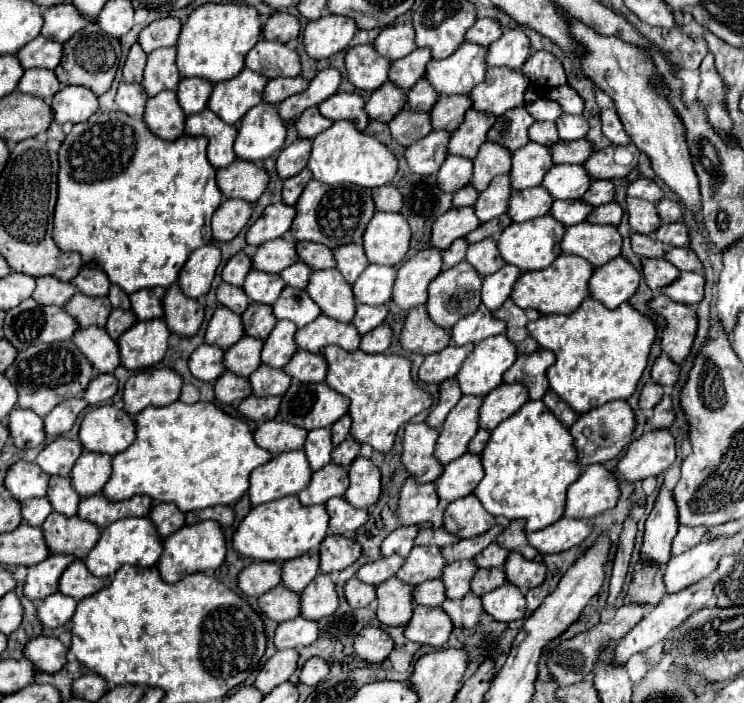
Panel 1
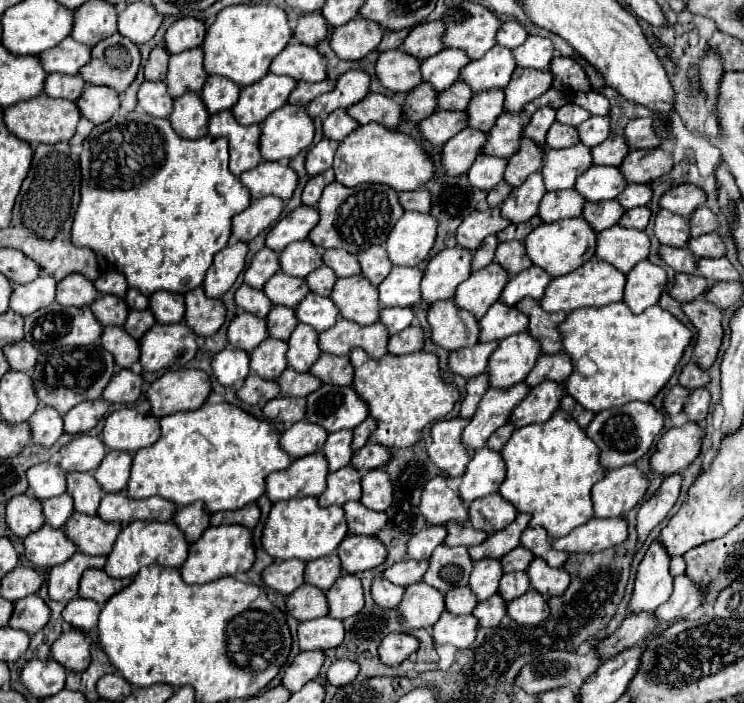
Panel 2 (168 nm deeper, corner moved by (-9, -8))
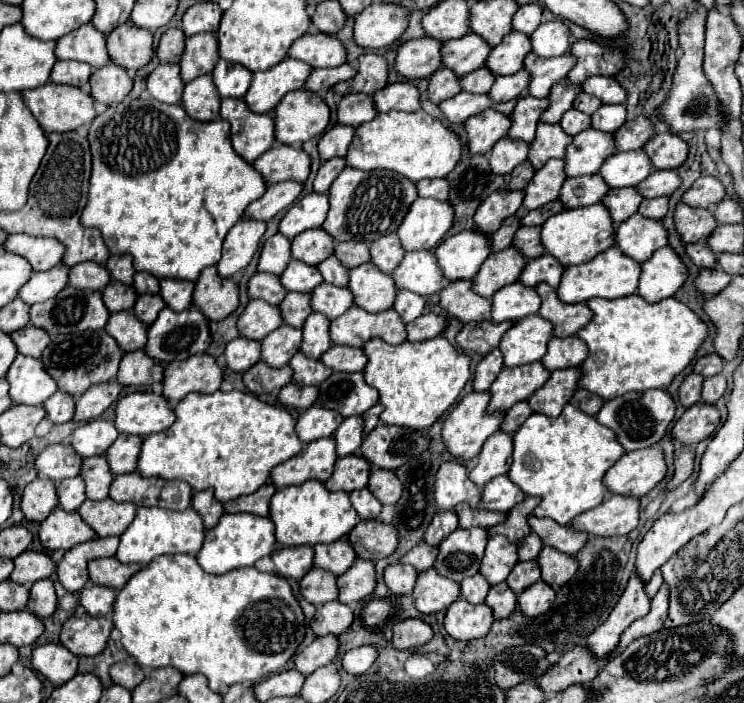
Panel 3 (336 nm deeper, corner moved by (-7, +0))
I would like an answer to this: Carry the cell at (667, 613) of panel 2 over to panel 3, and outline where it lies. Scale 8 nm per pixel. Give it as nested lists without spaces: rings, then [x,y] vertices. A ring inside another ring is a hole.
[[[662,584],[658,594],[652,598],[650,612],[644,618],[638,618],[636,622],[632,622],[632,626],[628,626],[628,630],[624,630],[618,650],[624,650],[632,640],[636,640],[640,636],[658,632],[664,626],[666,618],[668,618],[668,586]]]

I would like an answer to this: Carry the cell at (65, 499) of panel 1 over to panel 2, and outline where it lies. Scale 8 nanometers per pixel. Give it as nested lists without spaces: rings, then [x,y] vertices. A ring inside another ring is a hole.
[[[70,472],[68,474],[68,492],[74,498],[74,508],[82,514],[96,514],[102,500],[102,486],[94,480],[90,472]]]

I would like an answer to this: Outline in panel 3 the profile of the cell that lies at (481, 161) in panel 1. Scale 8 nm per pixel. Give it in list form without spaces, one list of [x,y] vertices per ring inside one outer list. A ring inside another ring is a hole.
[[[540,124],[536,128],[536,138],[530,144],[528,162],[534,170],[544,166],[548,158],[562,158],[566,146],[572,142],[572,136],[568,136],[558,124]]]

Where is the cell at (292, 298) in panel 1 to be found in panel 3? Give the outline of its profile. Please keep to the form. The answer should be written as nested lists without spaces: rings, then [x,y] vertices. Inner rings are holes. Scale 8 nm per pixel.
[[[322,282],[312,290],[310,306],[314,312],[320,312],[328,316],[328,320],[334,320],[352,306],[352,294],[344,288],[336,288],[332,284]]]

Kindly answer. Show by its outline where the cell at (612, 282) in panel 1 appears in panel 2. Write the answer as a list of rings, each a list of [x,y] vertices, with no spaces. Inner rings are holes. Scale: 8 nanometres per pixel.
[[[642,260],[628,272],[624,302],[630,306],[632,312],[642,314],[648,306],[658,304],[666,286],[668,286],[668,274],[650,260]]]

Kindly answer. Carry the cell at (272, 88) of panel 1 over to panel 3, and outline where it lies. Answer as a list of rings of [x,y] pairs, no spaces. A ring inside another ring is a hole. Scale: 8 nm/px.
[[[342,64],[336,68],[322,68],[322,70],[312,70],[306,82],[306,90],[318,92],[318,90],[328,90],[338,82],[350,80],[356,74],[356,68],[350,64]]]

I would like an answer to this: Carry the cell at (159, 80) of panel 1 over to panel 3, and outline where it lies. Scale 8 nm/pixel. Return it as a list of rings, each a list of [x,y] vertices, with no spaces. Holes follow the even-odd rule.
[[[212,32],[186,38],[186,46],[178,62],[182,82],[190,82],[202,74],[210,74],[218,60],[220,58],[216,50],[216,36]]]

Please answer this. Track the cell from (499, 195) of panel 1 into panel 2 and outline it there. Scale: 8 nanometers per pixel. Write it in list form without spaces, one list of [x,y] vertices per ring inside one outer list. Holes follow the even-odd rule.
[[[534,172],[522,186],[514,188],[514,194],[510,194],[506,202],[502,202],[500,206],[502,216],[514,224],[528,222],[532,216],[536,216],[538,204],[544,194],[546,194],[544,178],[540,172]]]

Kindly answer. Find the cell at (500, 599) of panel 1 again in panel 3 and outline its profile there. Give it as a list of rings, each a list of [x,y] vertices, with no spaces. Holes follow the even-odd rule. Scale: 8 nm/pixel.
[[[542,580],[528,586],[522,594],[518,594],[518,608],[526,616],[540,616],[544,614],[556,598],[556,592]]]

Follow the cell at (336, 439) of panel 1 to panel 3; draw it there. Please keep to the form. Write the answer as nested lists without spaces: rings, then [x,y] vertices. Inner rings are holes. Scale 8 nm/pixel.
[[[376,404],[376,406],[372,406],[370,410],[366,410],[362,414],[362,418],[364,418],[364,434],[370,434],[378,426],[378,416],[380,416],[382,410],[384,410],[384,406]]]

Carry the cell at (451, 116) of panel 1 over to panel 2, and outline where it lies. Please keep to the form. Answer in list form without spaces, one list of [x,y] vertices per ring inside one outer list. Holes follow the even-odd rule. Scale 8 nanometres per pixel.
[[[504,88],[484,90],[476,94],[468,106],[468,126],[476,130],[492,130],[496,118],[504,112]]]

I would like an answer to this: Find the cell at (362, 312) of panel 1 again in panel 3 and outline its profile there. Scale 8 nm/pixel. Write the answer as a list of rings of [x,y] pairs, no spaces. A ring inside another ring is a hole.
[[[398,290],[396,302],[394,302],[392,308],[400,314],[402,322],[408,324],[408,322],[416,320],[422,314],[422,310],[424,310],[424,298],[414,294],[414,292],[408,292],[408,290]]]

